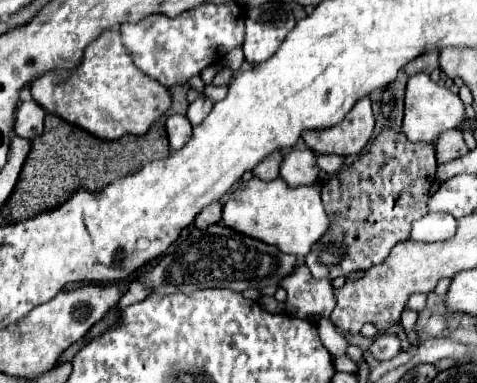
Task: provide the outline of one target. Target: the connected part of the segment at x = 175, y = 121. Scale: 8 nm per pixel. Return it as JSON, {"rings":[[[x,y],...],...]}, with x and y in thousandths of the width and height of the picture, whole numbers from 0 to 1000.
{"rings":[[[363,298],[350,308],[350,355],[354,355],[354,376],[358,376],[358,392],[375,392],[388,381],[388,371],[400,360],[400,319],[379,303],[379,298]]]}

